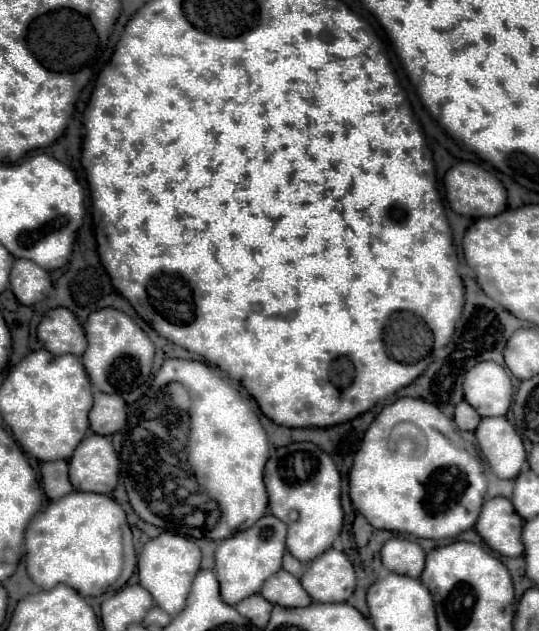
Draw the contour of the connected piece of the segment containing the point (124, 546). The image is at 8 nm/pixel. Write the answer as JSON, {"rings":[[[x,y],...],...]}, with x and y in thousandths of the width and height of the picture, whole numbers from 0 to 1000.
{"rings":[[[132,780],[69,815],[46,843],[54,916],[80,935],[128,926],[150,945],[187,945],[210,926],[223,933],[254,899],[245,849],[228,805],[206,786]]]}

